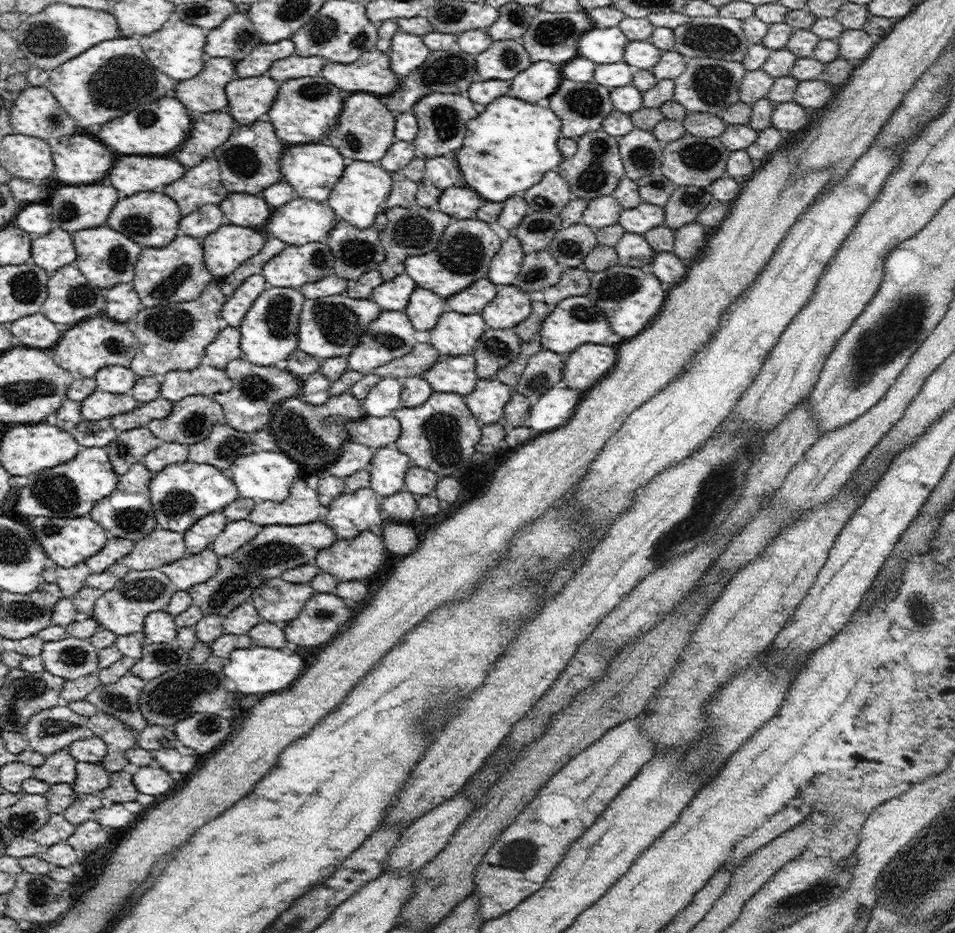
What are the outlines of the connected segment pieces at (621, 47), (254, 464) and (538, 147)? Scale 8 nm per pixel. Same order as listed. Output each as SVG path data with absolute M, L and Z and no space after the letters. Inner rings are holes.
M594 26L579 38L579 57L588 58L595 64L608 64L623 60L626 46L629 44L626 35L619 26L600 28Z
M279 449L272 451L255 451L236 458L229 469L229 476L237 487L239 497L262 501L282 502L290 495L292 484L301 477L300 466Z
M511 93L493 100L478 118L468 120L466 128L468 130L465 131L463 144L454 157L467 186L476 188L475 191L484 201L503 203L517 192L527 191L531 186L538 184L548 170L557 169L564 159L561 150L556 146L560 132L560 118L552 110L528 104L522 99L514 98Z

